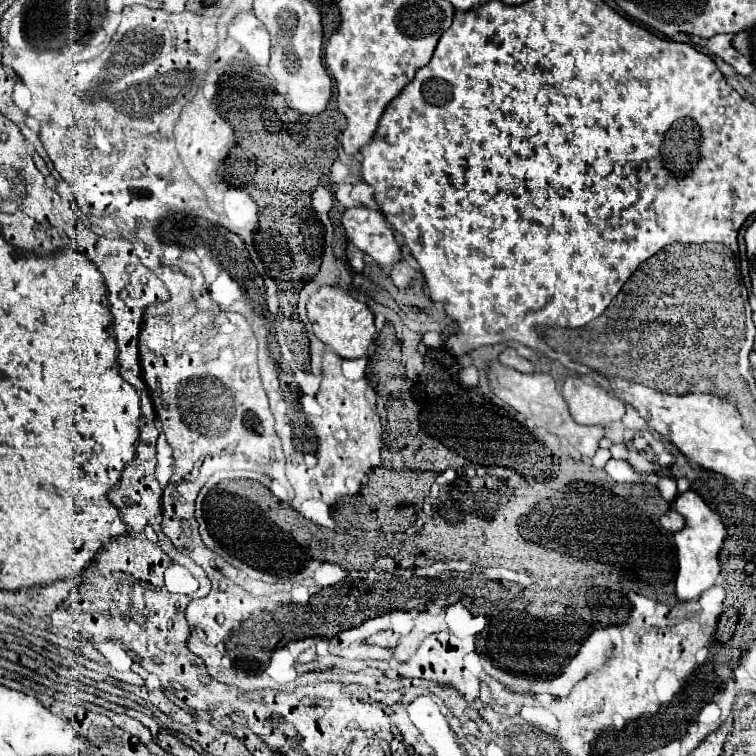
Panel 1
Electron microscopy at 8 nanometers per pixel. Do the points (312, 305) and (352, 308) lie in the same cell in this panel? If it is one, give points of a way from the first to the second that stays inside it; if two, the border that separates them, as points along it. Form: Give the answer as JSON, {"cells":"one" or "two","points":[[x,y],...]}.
{"cells":"one","points":[[326,314]]}

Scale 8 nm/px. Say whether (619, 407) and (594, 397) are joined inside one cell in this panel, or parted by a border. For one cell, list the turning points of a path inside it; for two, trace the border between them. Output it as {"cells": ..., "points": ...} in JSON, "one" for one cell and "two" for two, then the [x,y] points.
{"cells":"one","points":[[606,400]]}

